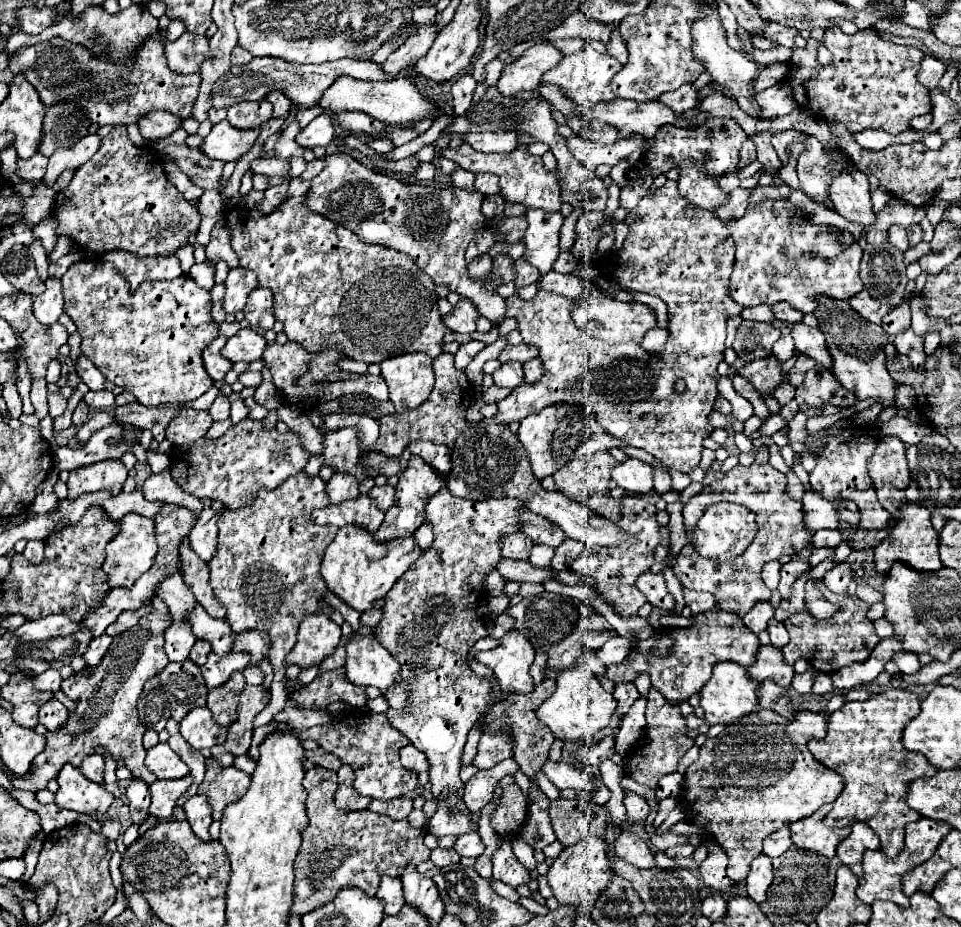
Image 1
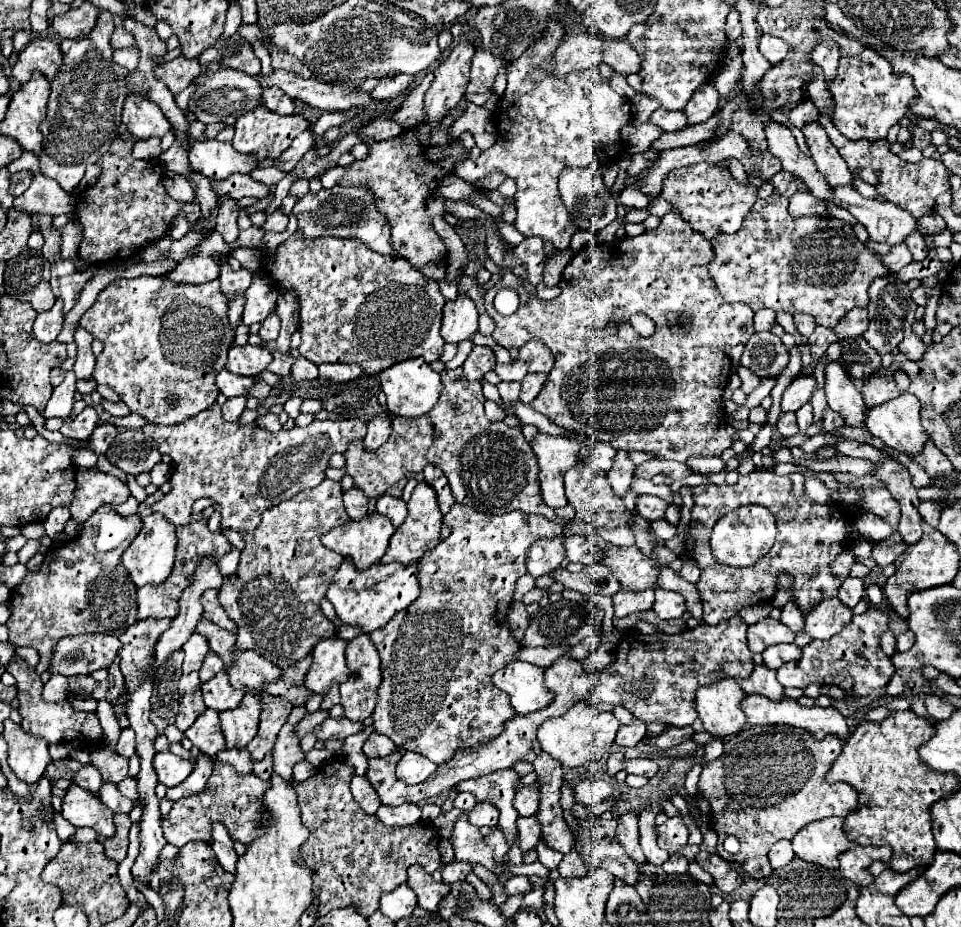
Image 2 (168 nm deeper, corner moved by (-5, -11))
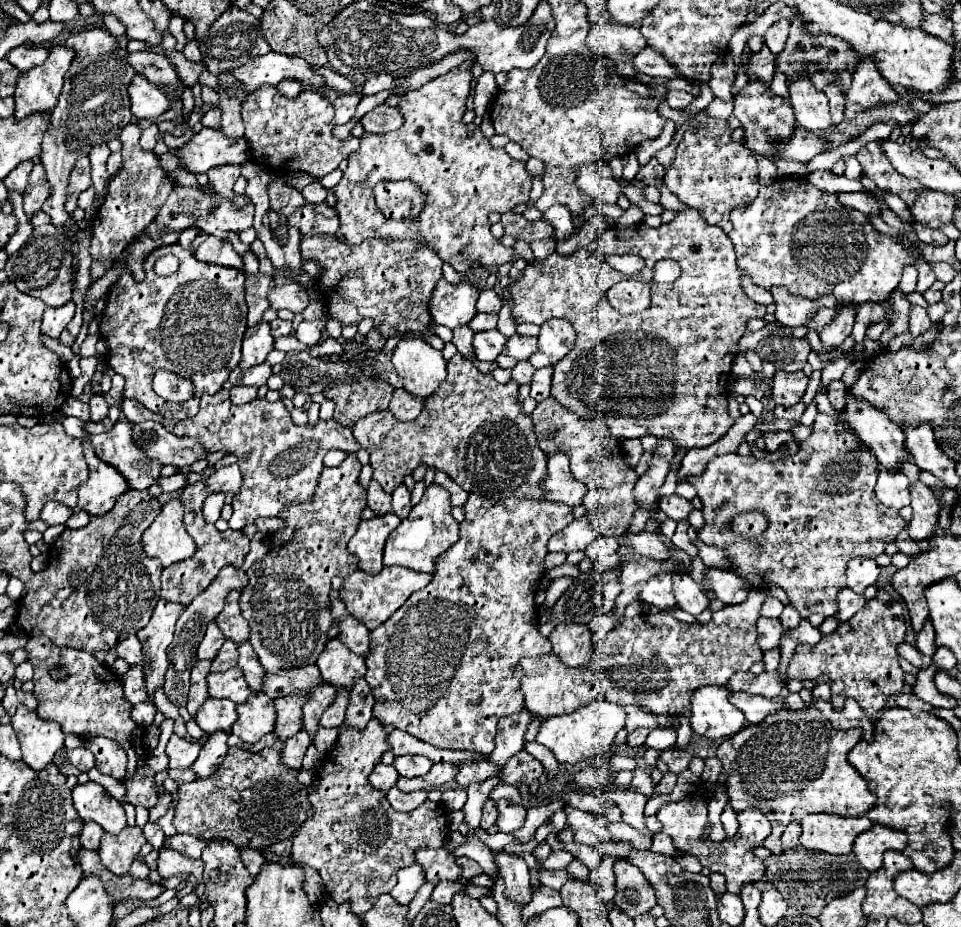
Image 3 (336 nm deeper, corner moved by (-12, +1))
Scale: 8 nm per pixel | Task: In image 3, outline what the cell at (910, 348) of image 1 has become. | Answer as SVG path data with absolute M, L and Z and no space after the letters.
M912 305L910 307L910 333L914 337L926 333L928 329L932 327L932 321L926 313L926 307L918 307L918 305Z

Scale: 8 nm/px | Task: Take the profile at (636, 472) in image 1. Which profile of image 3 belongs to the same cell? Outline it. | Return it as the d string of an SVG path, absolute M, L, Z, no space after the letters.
M672 495L672 497L664 497L664 499L660 501L660 511L662 511L666 517L674 519L676 523L678 523L678 521L688 521L688 515L690 515L690 511L692 511L692 503L686 501L686 499L680 497L680 495Z

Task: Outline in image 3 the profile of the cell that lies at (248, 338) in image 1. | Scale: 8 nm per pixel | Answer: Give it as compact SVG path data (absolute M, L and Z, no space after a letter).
M262 321L260 325L252 327L242 341L242 359L240 367L250 369L254 365L260 365L266 361L266 355L272 351L274 337L270 335L270 325Z

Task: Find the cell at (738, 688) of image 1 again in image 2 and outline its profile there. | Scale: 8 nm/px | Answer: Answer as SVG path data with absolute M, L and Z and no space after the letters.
M721 679L719 683L711 683L697 689L695 703L699 719L703 721L705 731L709 731L713 737L727 737L735 735L745 727L745 713L741 711L741 701L745 697L745 691L737 685L735 679Z

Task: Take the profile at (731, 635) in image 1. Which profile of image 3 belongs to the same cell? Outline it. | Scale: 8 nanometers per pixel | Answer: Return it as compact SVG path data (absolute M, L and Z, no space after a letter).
M752 589L746 603L726 605L706 625L688 625L668 613L626 617L604 641L594 643L594 653L584 667L564 667L554 653L542 657L524 657L522 693L526 709L540 719L572 713L596 697L604 695L604 681L618 683L618 701L622 705L638 705L656 715L676 717L688 709L690 697L704 685L726 685L738 671L748 671L752 663L762 659L758 645L756 621L766 599L764 589Z

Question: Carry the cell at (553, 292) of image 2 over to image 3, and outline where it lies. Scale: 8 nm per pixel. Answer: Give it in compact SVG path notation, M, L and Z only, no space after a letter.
M546 239L546 241L532 241L530 249L534 253L534 257L538 261L544 261L548 255L552 255L556 251L556 241L554 239Z

